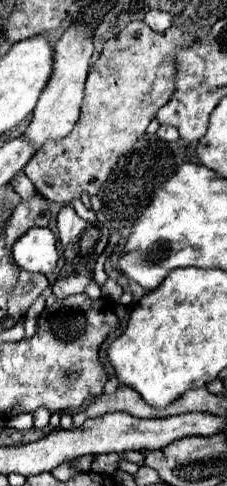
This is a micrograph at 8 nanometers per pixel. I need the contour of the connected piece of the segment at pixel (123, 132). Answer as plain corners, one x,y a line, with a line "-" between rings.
131,22
119,32
119,36
105,42
99,60
93,64
87,76
79,122
63,140
45,142
43,148
27,162
23,170
25,176
37,188
37,192
43,194
47,200
59,204
69,204
83,192
87,192
89,196
97,194
103,182
111,176
111,170
119,162
119,158
131,152
131,148
135,148
135,142
139,140
141,134
145,134
157,110
165,106
167,100
171,98
175,90
175,52
191,46
193,42
195,40
181,26
167,28
163,32
153,32
145,22

